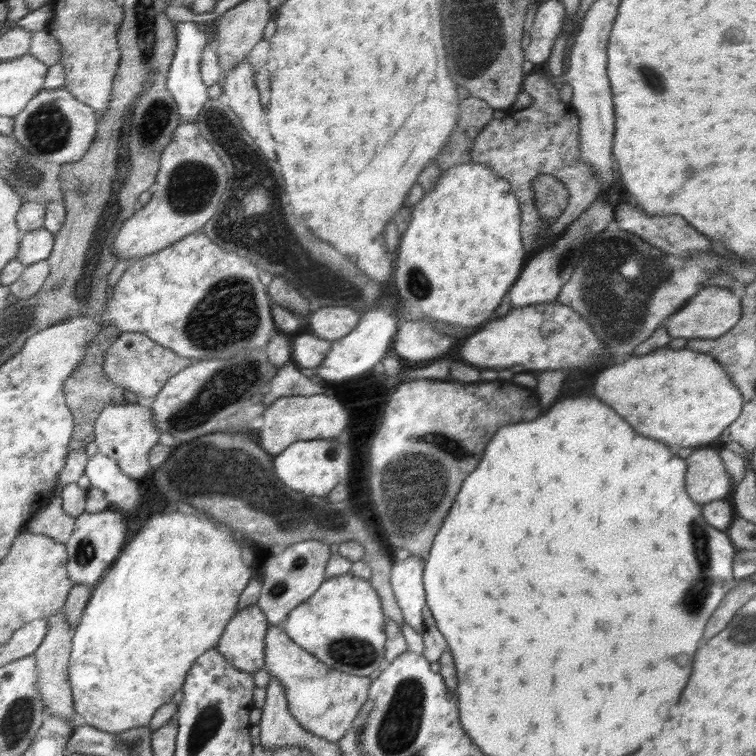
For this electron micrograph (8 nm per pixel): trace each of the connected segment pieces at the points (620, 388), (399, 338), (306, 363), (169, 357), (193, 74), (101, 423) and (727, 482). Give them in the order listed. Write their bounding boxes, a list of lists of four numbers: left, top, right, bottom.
[[594,346,742,446],[392,319,452,362],[291,334,333,368],[103,332,196,397],[166,21,210,124],[95,401,159,478],[685,448,733,505]]

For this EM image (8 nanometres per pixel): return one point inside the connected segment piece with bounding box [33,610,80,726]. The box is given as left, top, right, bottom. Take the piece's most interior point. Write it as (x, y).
(53, 656)

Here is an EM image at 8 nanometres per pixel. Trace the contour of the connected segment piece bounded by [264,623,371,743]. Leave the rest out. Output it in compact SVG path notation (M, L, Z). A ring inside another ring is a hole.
M281 623L269 625L264 649L264 668L284 687L289 711L298 724L316 736L333 743L338 742L350 730L352 721L366 702L371 679L346 675L324 664L292 642Z

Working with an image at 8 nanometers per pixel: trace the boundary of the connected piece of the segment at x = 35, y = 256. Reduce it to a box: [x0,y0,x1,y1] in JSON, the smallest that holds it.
[18,227,55,265]

